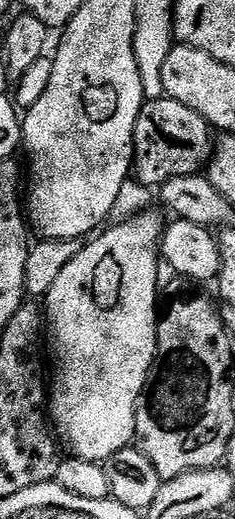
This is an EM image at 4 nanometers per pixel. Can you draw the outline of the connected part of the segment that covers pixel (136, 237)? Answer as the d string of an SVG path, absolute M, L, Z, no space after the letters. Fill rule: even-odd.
M144 211L109 231L101 230L95 237L89 238L84 248L62 269L58 281L49 289L46 296L46 339L52 342L52 367L56 370L56 376L50 379L50 422L58 436L59 442L68 447L77 459L94 461L103 464L109 461L120 450L133 446L136 439L136 407L140 403L140 396L144 393L144 386L148 383L148 372L152 364L156 362L156 320L158 318L158 307L156 311L156 278L160 271L156 266L161 266L162 256L160 253L160 236L164 234L165 220L160 220L152 211Z

